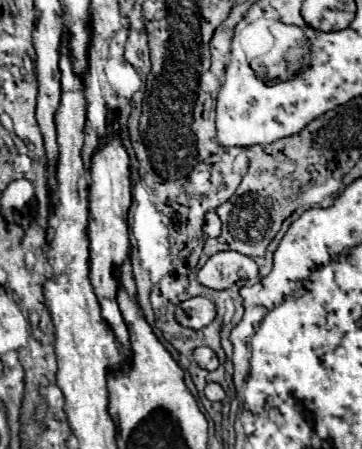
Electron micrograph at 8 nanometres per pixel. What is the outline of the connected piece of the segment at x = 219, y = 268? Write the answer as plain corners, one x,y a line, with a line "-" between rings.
218,252
198,270
198,282
212,290
226,290
238,280
256,276
258,264
240,252

